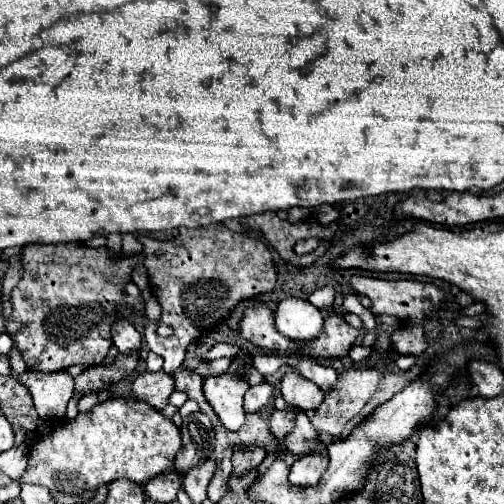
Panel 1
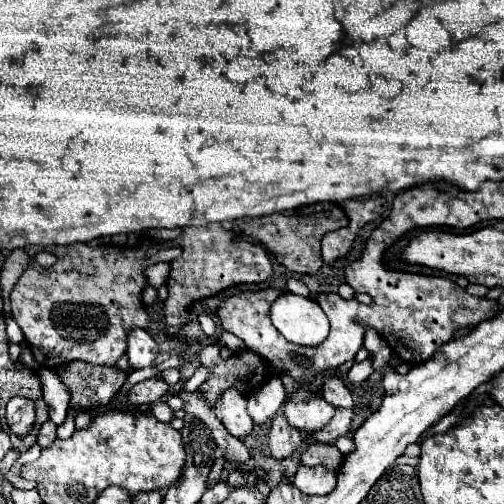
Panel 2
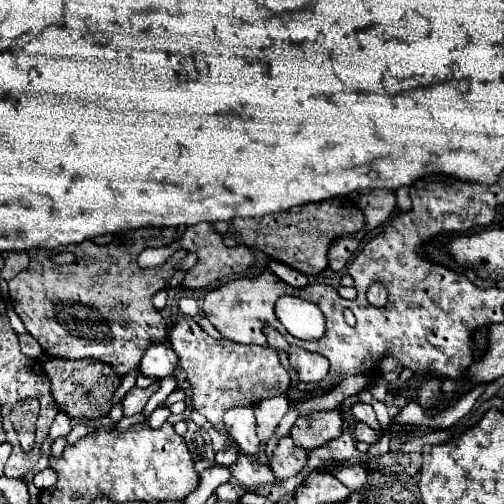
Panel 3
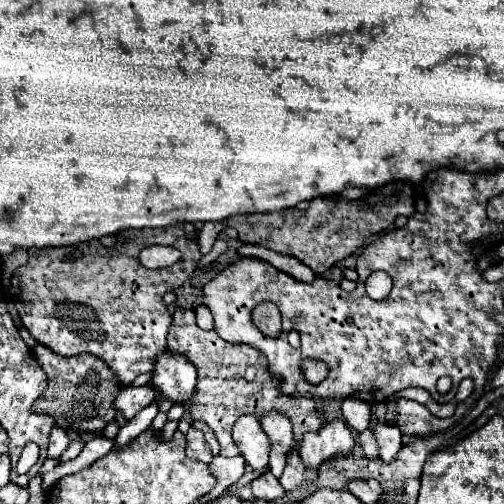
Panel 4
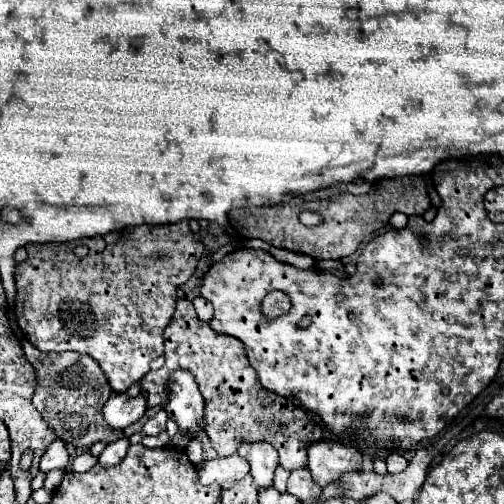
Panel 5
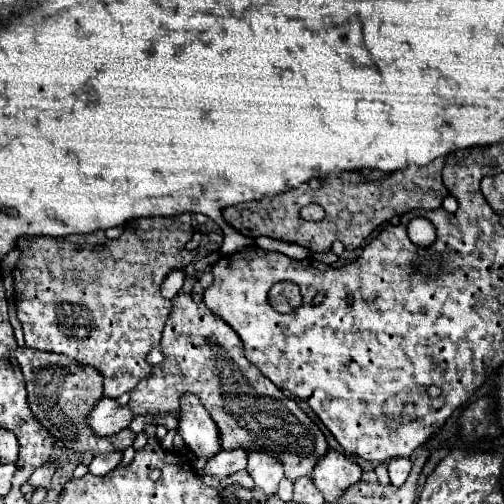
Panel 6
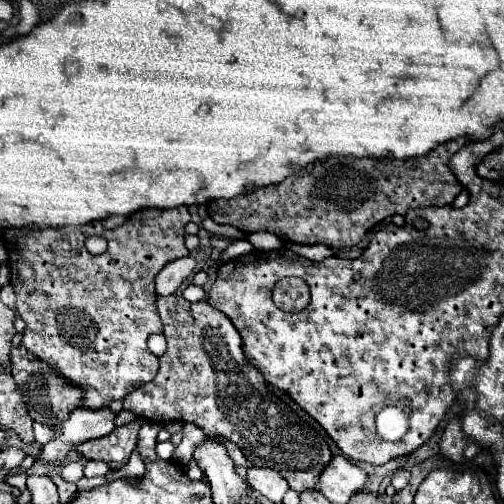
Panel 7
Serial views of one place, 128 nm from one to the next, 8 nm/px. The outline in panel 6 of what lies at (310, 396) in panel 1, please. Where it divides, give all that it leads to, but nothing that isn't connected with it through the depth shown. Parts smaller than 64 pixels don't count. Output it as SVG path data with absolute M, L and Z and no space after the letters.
M328 450L328 454L316 464L312 480L316 488L324 494L326 502L336 502L344 490L360 482L362 468L338 450Z

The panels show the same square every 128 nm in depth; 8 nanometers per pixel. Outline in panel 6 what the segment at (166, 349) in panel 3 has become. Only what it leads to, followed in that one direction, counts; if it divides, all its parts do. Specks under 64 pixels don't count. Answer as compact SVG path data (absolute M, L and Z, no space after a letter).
M184 396L182 416L180 416L180 434L186 446L204 460L210 460L222 450L220 430L212 422L210 414L204 410L196 396Z

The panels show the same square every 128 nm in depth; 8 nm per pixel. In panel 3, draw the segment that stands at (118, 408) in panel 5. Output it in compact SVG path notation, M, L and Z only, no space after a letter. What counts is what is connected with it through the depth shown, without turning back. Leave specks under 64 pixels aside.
M152 382L148 388L138 388L134 386L126 398L122 400L122 410L124 410L124 416L134 416L134 414L140 414L142 408L146 406L146 402L150 400L150 396L156 392L160 384L158 382Z

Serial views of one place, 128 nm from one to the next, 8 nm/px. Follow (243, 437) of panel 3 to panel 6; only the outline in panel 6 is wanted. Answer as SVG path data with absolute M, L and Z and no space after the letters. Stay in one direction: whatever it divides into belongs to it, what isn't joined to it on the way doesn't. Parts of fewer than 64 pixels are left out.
M248 452L248 474L252 476L256 488L262 490L266 498L278 492L278 484L284 478L284 468L278 460L262 452Z

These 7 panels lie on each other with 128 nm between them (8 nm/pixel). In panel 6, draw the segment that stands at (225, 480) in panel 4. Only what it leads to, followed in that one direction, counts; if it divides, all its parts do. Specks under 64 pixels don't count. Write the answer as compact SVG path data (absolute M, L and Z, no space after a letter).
M240 448L222 450L212 460L206 462L204 474L212 476L212 478L218 478L218 480L224 480L226 476L230 476L234 472L244 470L246 468L246 458L248 458L248 454L244 450L240 450Z

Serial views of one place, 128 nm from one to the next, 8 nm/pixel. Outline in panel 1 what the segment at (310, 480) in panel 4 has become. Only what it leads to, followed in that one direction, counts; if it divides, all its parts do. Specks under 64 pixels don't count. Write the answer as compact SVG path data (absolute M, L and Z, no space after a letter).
M274 410L270 416L270 432L276 436L276 440L284 440L286 434L294 428L294 412L288 410Z

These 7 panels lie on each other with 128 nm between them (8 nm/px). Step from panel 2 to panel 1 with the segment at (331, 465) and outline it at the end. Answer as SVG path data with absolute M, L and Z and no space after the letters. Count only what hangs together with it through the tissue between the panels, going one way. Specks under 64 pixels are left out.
M300 412L296 416L296 426L294 430L286 436L284 446L288 448L288 452L292 452L294 456L304 456L308 452L316 452L320 450L324 444L318 438L318 432L314 430L314 426L310 424L308 416L304 412Z

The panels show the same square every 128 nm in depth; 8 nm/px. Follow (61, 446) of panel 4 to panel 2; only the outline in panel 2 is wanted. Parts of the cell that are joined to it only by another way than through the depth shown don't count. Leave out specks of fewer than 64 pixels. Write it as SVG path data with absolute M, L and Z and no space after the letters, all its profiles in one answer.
M38 370L38 376L40 376L44 400L46 400L48 408L50 408L50 420L56 426L60 426L66 420L70 394L68 394L66 386L58 380L56 372L52 372L52 370Z

